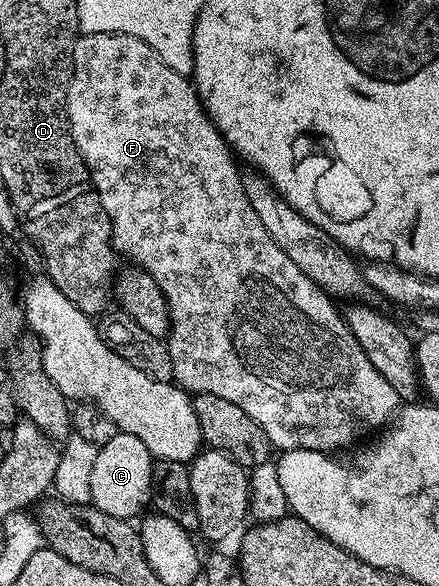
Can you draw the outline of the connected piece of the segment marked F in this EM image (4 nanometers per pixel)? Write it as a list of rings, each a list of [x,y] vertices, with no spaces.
[[[119,33],[82,34],[73,54],[73,76],[65,98],[65,112],[69,118],[69,132],[89,166],[103,209],[113,220],[114,248],[124,258],[126,255],[127,258],[133,259],[129,261],[148,275],[155,277],[159,289],[163,289],[163,297],[169,306],[167,342],[171,353],[173,379],[177,386],[185,388],[193,395],[211,393],[215,397],[224,397],[234,405],[239,405],[239,409],[243,409],[243,413],[247,413],[247,417],[251,417],[251,421],[255,421],[259,429],[267,433],[270,443],[278,452],[311,449],[337,453],[361,441],[356,439],[363,438],[368,431],[381,426],[384,428],[396,416],[399,397],[395,389],[391,389],[387,377],[383,377],[383,373],[379,373],[379,369],[371,365],[367,353],[363,353],[359,341],[355,341],[355,333],[351,333],[351,329],[346,325],[344,314],[339,307],[337,311],[337,303],[279,249],[258,214],[252,209],[242,187],[242,172],[237,172],[237,167],[233,164],[234,156],[227,150],[225,140],[206,115],[201,100],[197,97],[197,88],[186,76],[175,73],[175,69],[166,65],[163,57],[159,57],[159,53],[151,49],[151,45],[139,41],[139,37]]]

